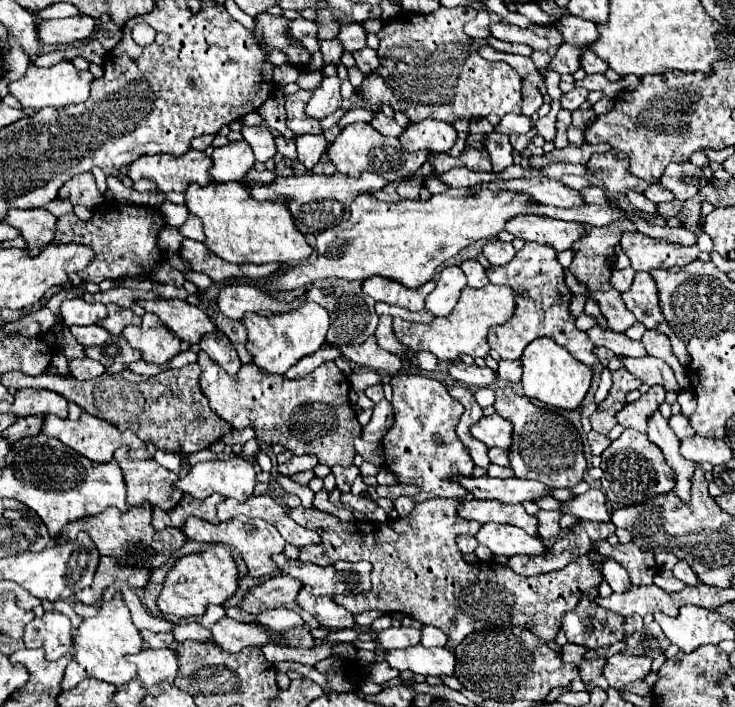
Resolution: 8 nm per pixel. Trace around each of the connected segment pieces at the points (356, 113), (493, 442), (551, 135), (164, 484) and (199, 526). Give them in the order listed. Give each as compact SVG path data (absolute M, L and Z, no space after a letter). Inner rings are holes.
M351 109L351 111L347 111L339 121L337 121L337 125L341 125L341 127L345 127L345 125L349 125L349 123L353 123L353 121L369 121L371 119L371 113L373 111L369 111L369 109Z
M497 413L489 415L489 417L481 417L471 429L469 433L485 443L487 447L501 447L501 449L509 449L511 447L511 433L513 433L513 425L509 421L505 421L503 417L499 417Z
M551 101L551 111L549 115L545 115L543 119L537 121L537 131L545 141L553 141L555 139L555 115L559 112L559 101Z
M119 447L113 459L119 463L123 471L123 479L127 483L127 503L129 505L141 505L143 501L149 501L151 505L159 505L161 509L169 511L183 497L183 491L175 487L177 475L161 467L153 459L133 461L127 457L125 447Z
M235 515L233 519L225 521L225 523L207 523L203 519L197 519L197 517L189 517L181 529L189 539L193 541L201 541L201 543L221 543L221 545L227 545L227 547L233 547L241 559L245 561L247 565L247 571L251 577L261 577L261 575L271 575L277 571L277 565L271 561L271 555L275 553L281 553L283 551L283 537L279 535L279 531L269 525L267 521L263 519L251 519L247 515Z

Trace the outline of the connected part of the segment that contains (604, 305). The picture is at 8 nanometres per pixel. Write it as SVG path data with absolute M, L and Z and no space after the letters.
M623 219L623 221L613 221L607 227L593 227L593 225L583 225L583 227L585 227L585 235L579 241L575 241L575 245L573 245L573 261L569 265L569 271L577 277L579 283L583 283L587 287L587 297L597 301L601 313L609 321L611 331L625 333L625 329L635 323L635 315L623 305L623 301L619 297L621 293L615 291L609 277L611 277L613 263L615 263L613 249L619 243L621 233L623 231L635 231L635 225L629 219Z

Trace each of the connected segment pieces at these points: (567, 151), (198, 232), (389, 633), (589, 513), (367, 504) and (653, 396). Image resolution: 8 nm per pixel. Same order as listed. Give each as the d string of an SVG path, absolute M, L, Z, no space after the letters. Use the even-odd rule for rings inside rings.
M585 143L583 147L567 145L563 149L553 149L551 153L545 153L541 157L531 155L529 157L529 165L533 169L539 169L539 167L549 165L549 163L581 163L581 165L587 165L591 155L593 155L593 147L589 143Z
M189 217L181 227L179 227L179 233L183 237L189 237L189 239L197 239L197 241L203 241L205 235L203 235L203 227L201 227L201 221L195 217Z
M389 627L377 633L377 645L383 649L405 649L417 645L421 631L415 627Z
M589 489L583 495L563 501L559 511L571 513L577 519L589 519L589 521L609 521L611 517L605 507L605 493L599 489Z
M343 493L341 503L351 507L353 511L359 511L359 513L365 513L365 515L377 509L377 503L371 497L361 497L361 495L353 495L353 493Z
M653 385L645 395L641 395L635 403L625 405L615 417L617 423L623 427L633 427L637 431L647 431L647 419L649 415L659 407L659 403L665 401L667 391L661 385Z

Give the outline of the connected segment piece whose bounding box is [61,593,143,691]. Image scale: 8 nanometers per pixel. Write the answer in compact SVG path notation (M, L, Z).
M117 593L111 601L107 601L101 607L101 611L95 617L83 619L83 623L75 629L75 633L73 633L73 659L69 661L69 665L65 669L61 689L63 691L73 689L85 677L107 681L107 683L111 683L115 687L121 687L123 683L137 677L135 667L125 661L125 655L139 653L141 649L143 649L141 633L133 625L131 613L129 613L121 593Z

